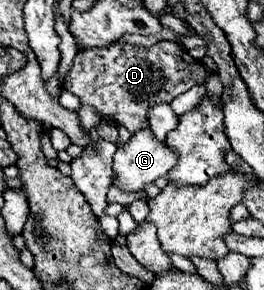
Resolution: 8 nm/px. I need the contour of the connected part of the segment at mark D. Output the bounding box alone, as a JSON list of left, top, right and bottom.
[64,41,212,133]

